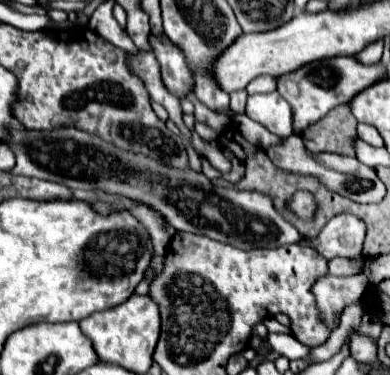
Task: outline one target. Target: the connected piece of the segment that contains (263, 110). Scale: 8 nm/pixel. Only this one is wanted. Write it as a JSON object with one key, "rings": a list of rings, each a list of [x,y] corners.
{"rings":[[[278,91],[248,96],[246,115],[278,137],[292,135],[292,109]]]}

